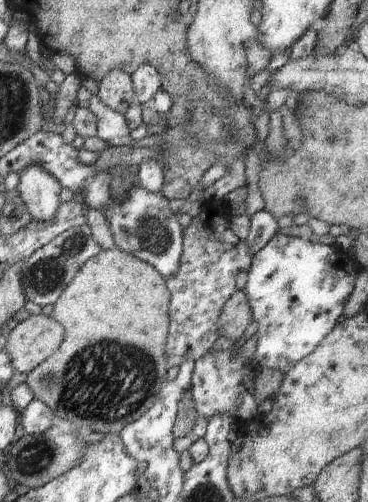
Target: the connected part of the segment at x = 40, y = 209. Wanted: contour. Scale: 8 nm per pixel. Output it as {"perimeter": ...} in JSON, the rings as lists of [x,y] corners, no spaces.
{"perimeter":[[[28,165],[20,174],[17,190],[34,221],[48,223],[56,217],[58,207],[61,207],[59,194],[62,187],[46,169]]]}

